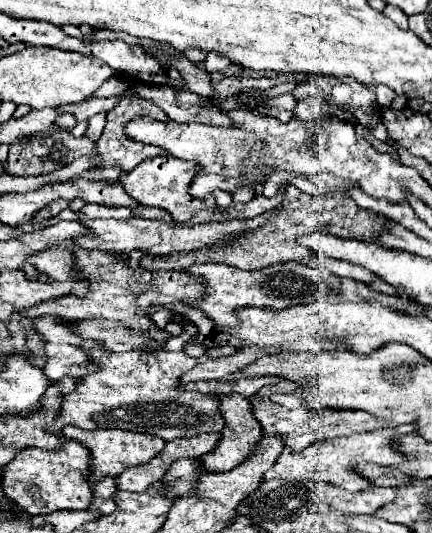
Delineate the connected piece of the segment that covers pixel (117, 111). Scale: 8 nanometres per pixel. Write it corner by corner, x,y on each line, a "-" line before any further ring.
125,95
123,101
111,109
107,113
107,125
103,129
103,135
101,139
95,143
95,151
97,151
97,161
101,167
113,167
113,165
119,165
123,171
131,171
135,169
143,159
149,159
149,157
157,157
157,155
165,155
165,151
153,147
153,145
143,145
143,143
137,143
137,141
131,141
127,135
125,135
125,125
133,119
133,117
143,117
143,115
149,115
153,119
159,119
163,121
167,115
151,101
145,101
145,99
139,99
139,97
133,97
133,95

